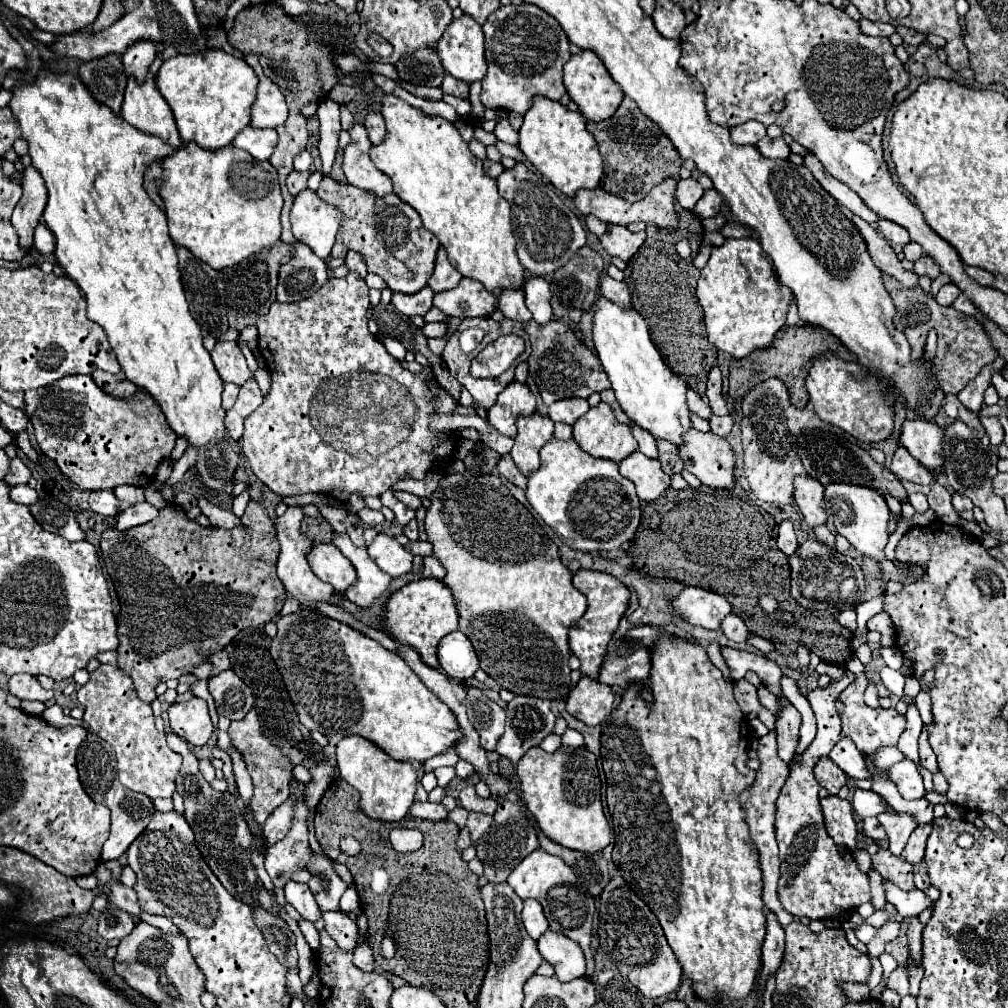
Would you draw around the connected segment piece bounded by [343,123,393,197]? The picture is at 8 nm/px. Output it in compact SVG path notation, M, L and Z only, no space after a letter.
M355 123L349 133L353 141L351 145L345 147L345 159L343 159L343 173L347 177L347 183L357 189L369 191L377 197L393 193L391 179L385 173L381 173L369 157L371 143L365 127L361 123Z

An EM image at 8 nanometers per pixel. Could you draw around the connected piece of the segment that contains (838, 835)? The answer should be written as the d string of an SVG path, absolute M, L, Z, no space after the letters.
M827 795L823 799L819 799L821 803L821 811L823 811L823 819L825 819L825 829L829 833L829 837L833 837L833 841L837 845L855 849L855 837L857 837L857 825L851 817L853 809L851 803L833 795Z

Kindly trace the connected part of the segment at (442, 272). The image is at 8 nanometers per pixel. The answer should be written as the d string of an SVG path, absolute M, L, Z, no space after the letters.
M439 247L439 251L437 251L437 263L435 263L433 277L429 279L429 287L435 293L439 293L439 291L447 291L447 289L457 287L459 281L461 281L461 275L453 269L453 265L449 265L445 249Z

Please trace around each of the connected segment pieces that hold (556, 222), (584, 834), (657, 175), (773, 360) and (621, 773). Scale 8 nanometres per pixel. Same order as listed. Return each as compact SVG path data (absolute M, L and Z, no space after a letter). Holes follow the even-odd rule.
M519 163L513 169L505 169L497 177L497 189L511 205L511 227L517 239L517 255L529 273L545 277L565 265L577 249L585 245L585 229L581 227L577 215L551 187L545 187L537 173L529 171L525 165Z
M533 747L527 755L521 757L517 765L517 773L521 777L521 791L523 791L525 805L537 819L539 829L551 841L583 853L599 853L611 843L611 829L601 805L601 781L599 781L597 759L591 751L587 751L585 747L581 749L561 747L557 753L545 753L541 747Z
M625 97L623 103L619 105L619 109L615 111L613 117L601 121L601 123L595 123L595 121L587 121L587 129L589 133L595 137L597 145L599 145L599 151L601 151L601 157L605 161L605 173L603 173L603 179L601 179L601 189L611 193L611 195L617 195L625 201L639 201L643 199L655 185L659 185L663 179L667 177L673 177L679 173L679 167L683 165L683 159L681 155L677 153L677 149L673 147L673 143L667 139L663 139L663 131L659 125L655 125L651 119L647 119L637 103L633 103L633 99Z
M803 325L803 327L783 327L777 331L773 343L761 351L755 351L743 359L731 359L729 363L729 395L739 401L749 387L769 379L769 377L777 377L783 379L787 389L789 389L789 397L791 403L795 407L805 407L809 403L809 393L805 389L805 377L809 367L813 365L813 359L821 353L831 351L831 343L835 341L833 335L829 335L827 331L823 331L817 325Z
M661 637L657 639L657 643L653 643L649 679L629 683L629 687L621 695L617 709L605 719L603 731L601 731L601 763L603 763L605 777L607 777L607 807L609 807L609 815L613 823L613 833L615 833L611 859L621 871L627 885L657 915L665 931L665 937L683 967L683 975L693 981L693 991L709 1003L713 1003L713 999L721 993L727 993L731 999L745 999L749 995L755 983L755 975L761 965L761 943L765 939L767 919L763 913L763 899L761 899L763 883L761 883L759 857L749 839L749 827L743 819L743 811L739 805L739 793L755 781L755 771L745 767L745 761L749 759L747 757L749 737L751 737L751 729L733 697L733 683L727 681L723 673L709 661L703 645L691 637ZM643 689L653 693L653 701L645 703L645 699L641 699Z

